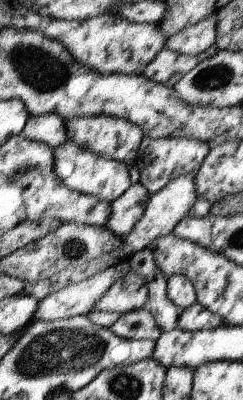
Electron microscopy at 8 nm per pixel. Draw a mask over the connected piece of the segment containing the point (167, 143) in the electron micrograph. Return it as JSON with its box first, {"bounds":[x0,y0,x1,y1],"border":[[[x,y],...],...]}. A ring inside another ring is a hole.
{"bounds":[133,137,209,195],"border":[[[145,137],[141,141],[136,159],[133,162],[133,165],[140,172],[138,182],[145,186],[151,195],[154,195],[163,190],[173,179],[199,170],[209,151],[209,145],[204,141],[197,141],[195,137],[169,137],[164,139]]]}

